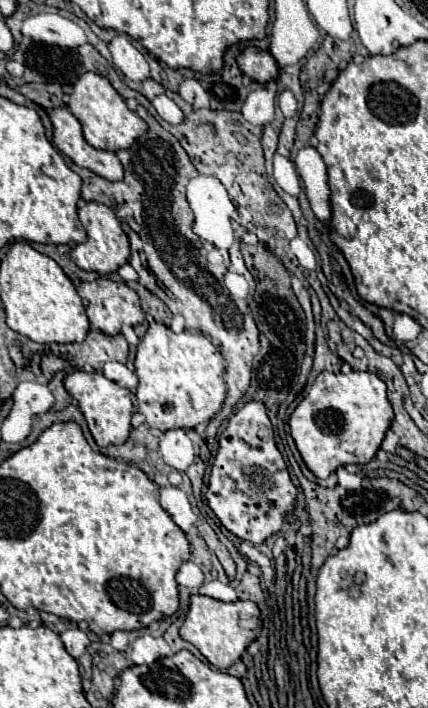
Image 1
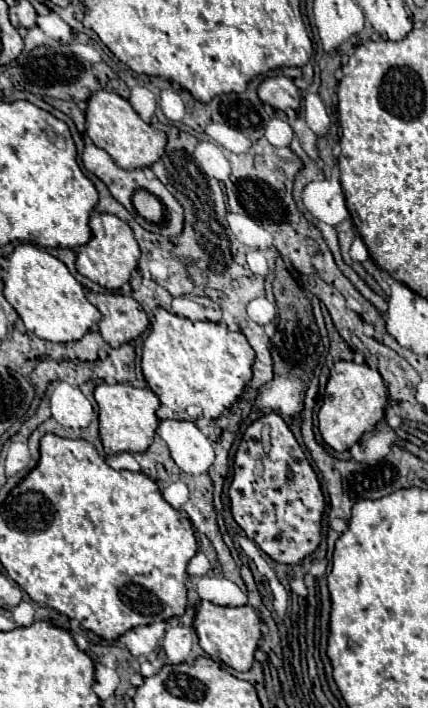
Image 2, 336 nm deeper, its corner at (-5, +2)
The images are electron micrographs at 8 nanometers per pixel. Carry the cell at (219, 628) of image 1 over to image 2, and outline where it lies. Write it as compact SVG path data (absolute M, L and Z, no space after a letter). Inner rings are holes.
M201 600L197 608L197 616L193 620L193 628L199 638L199 646L213 658L219 660L237 672L247 672L253 664L253 654L257 650L257 642L261 638L261 628L259 628L259 618L255 614L253 606L241 606L241 608L231 608L231 606L217 606L213 602Z

